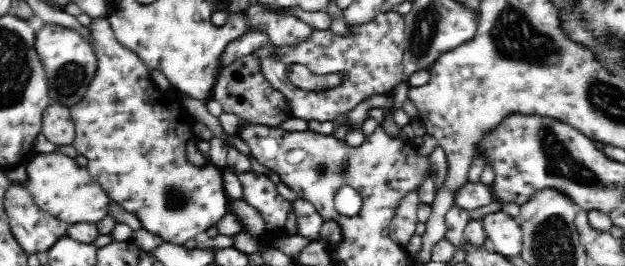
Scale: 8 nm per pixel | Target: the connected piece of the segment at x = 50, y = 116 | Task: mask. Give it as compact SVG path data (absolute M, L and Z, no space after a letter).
M51 102L42 115L41 131L56 146L72 145L75 137L70 108Z

